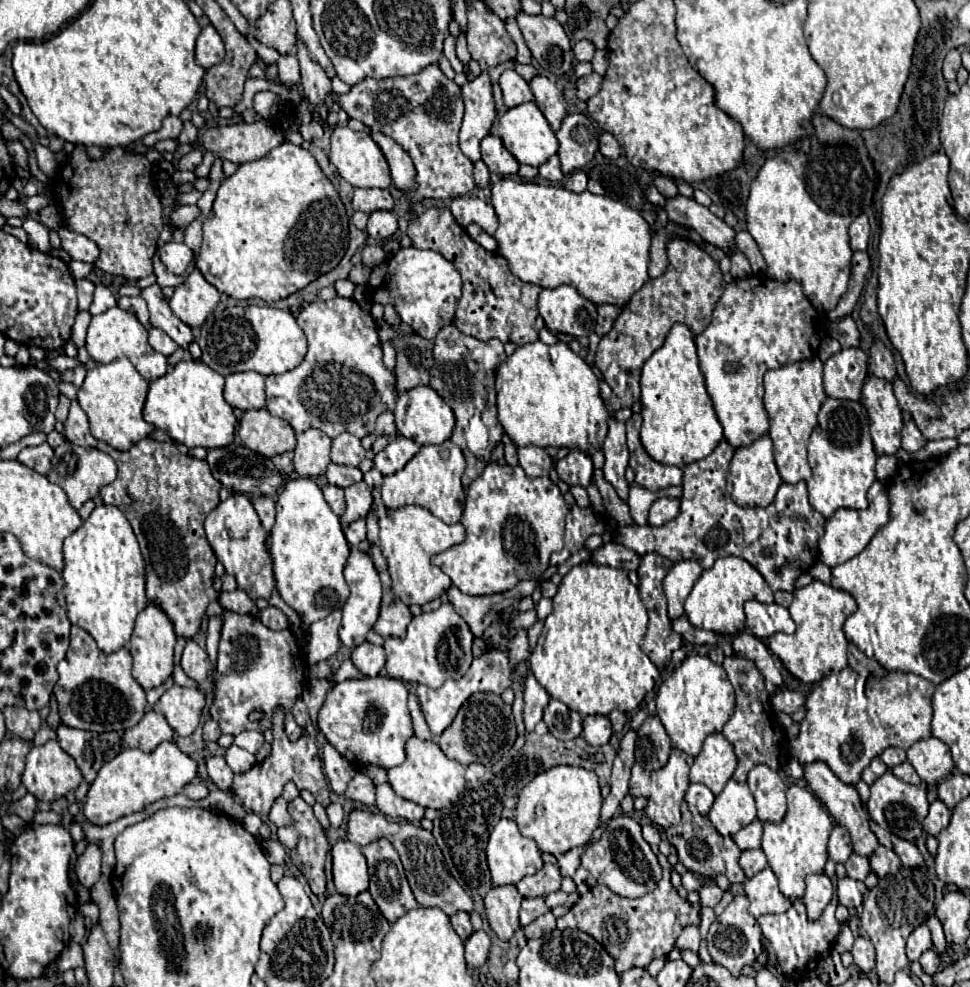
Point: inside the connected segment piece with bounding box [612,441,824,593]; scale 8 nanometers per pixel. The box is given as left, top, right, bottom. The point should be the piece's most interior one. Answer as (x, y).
(781, 540)

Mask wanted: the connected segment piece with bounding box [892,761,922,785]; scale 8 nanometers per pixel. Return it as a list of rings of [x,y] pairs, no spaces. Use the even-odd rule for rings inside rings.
[[[908,761],[896,765],[896,767],[892,769],[892,773],[894,773],[896,777],[900,777],[902,781],[906,781],[906,783],[912,783],[912,785],[920,785],[920,783],[922,783],[920,777],[918,777],[918,773],[914,771],[914,767],[912,767]]]

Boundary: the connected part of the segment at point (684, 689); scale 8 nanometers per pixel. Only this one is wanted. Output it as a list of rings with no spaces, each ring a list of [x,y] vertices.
[[[690,655],[682,661],[682,665],[672,673],[672,677],[664,679],[658,689],[656,707],[662,725],[672,741],[672,747],[696,757],[702,749],[706,735],[722,731],[724,723],[734,713],[734,687],[728,681],[724,667],[710,661],[706,655]]]

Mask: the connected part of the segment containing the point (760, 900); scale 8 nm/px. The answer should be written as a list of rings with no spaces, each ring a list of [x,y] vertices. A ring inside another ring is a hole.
[[[770,867],[744,881],[746,897],[750,899],[750,913],[760,917],[764,913],[784,913],[792,903],[778,889],[778,879]]]

